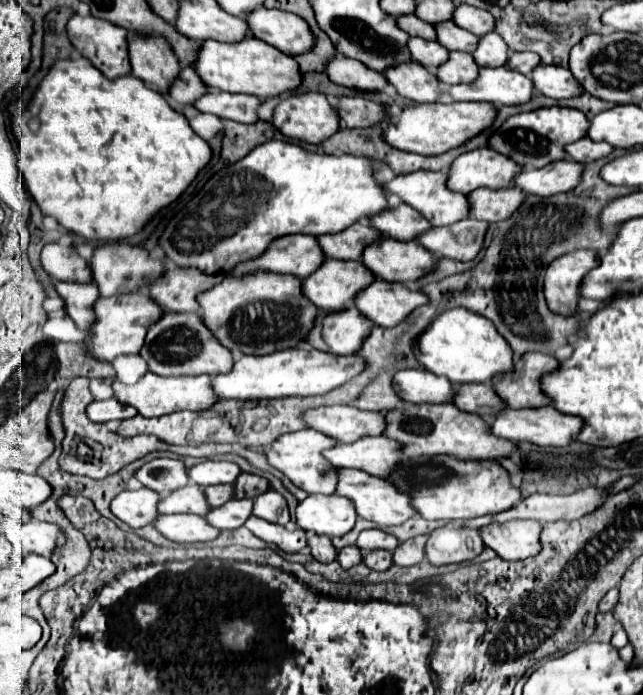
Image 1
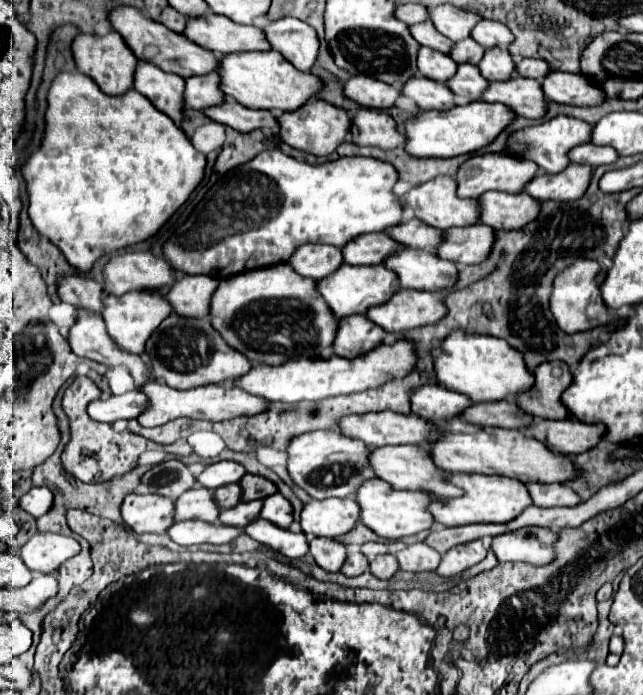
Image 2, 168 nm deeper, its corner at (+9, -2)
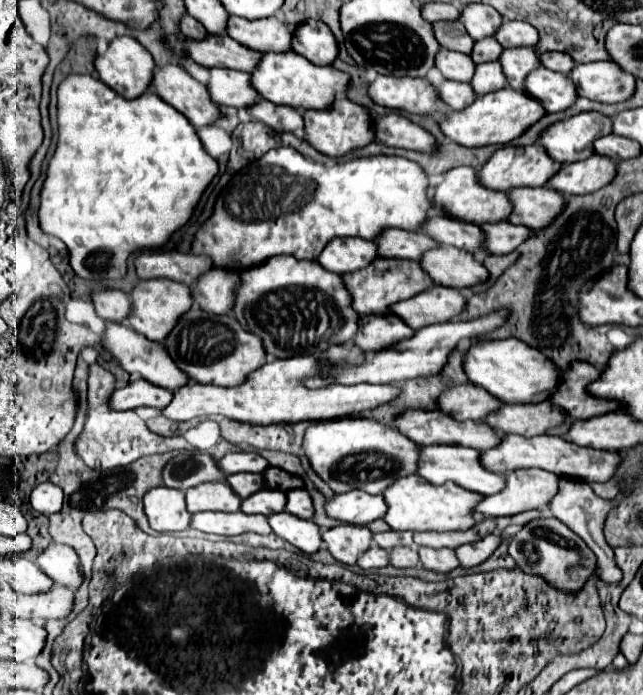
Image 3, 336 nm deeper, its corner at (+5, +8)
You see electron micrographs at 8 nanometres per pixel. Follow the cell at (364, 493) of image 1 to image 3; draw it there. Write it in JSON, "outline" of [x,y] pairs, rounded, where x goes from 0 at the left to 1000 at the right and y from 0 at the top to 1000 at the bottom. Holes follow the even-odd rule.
{"outline":[[[652,683],[627,686],[614,692],[605,704],[596,709],[602,721],[602,741],[596,744],[608,761],[614,764],[720,764],[739,755],[742,741],[733,738],[739,732],[739,724],[751,718],[745,709],[733,709],[729,704],[720,704],[714,698],[705,698],[705,692],[695,692],[689,698],[670,698],[667,692],[658,692]]]}

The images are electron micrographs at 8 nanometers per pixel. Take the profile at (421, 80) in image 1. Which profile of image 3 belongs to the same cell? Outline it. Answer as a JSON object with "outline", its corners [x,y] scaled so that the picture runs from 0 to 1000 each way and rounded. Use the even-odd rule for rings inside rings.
{"outline":[[[692,117],[689,122],[680,125],[683,140],[708,160],[723,157],[726,151],[733,151],[733,145],[739,142],[739,131],[733,128],[729,119],[711,119],[711,117]]]}

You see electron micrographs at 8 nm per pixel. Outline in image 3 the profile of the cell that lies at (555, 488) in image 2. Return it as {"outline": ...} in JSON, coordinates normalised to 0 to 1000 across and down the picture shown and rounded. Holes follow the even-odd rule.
{"outline":[[[872,686],[869,689],[869,709],[863,712],[863,718],[854,727],[854,735],[860,738],[860,744],[866,744],[869,750],[876,750],[891,767],[897,767],[916,787],[919,793],[928,799],[928,810],[932,810],[932,833],[938,836],[963,836],[966,833],[966,822],[953,807],[953,790],[944,784],[941,770],[938,770],[938,750],[944,747],[944,738],[950,732],[956,732],[956,727],[963,727],[963,718],[953,721],[941,721],[935,715],[928,715],[919,704],[916,695],[910,692],[894,692],[894,689],[882,689]]]}

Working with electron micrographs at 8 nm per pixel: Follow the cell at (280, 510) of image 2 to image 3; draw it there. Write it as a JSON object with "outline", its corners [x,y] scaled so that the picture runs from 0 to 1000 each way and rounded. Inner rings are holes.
{"outline":[[[456,704],[446,709],[446,727],[443,735],[468,744],[468,747],[487,747],[490,732],[487,732],[487,718],[474,704]]]}

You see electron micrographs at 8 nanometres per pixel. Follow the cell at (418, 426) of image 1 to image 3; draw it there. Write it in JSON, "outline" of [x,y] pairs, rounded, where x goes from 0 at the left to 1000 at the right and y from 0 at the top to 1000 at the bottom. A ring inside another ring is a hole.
{"outline":[[[788,626],[776,643],[748,652],[748,666],[754,675],[770,681],[792,681],[801,675],[848,675],[869,686],[891,686],[913,695],[941,695],[956,683],[956,675],[966,666],[966,655],[953,649],[932,649],[919,643],[900,643],[894,637],[876,635],[876,629],[854,629],[838,626],[816,632],[810,626]]]}

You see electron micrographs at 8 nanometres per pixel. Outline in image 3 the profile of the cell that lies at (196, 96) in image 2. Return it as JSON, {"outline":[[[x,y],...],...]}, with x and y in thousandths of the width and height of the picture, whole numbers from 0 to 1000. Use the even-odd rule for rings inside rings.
{"outline":[[[328,99],[325,134],[337,151],[365,157],[384,157],[403,142],[403,134],[390,128],[387,105],[362,99]]]}

